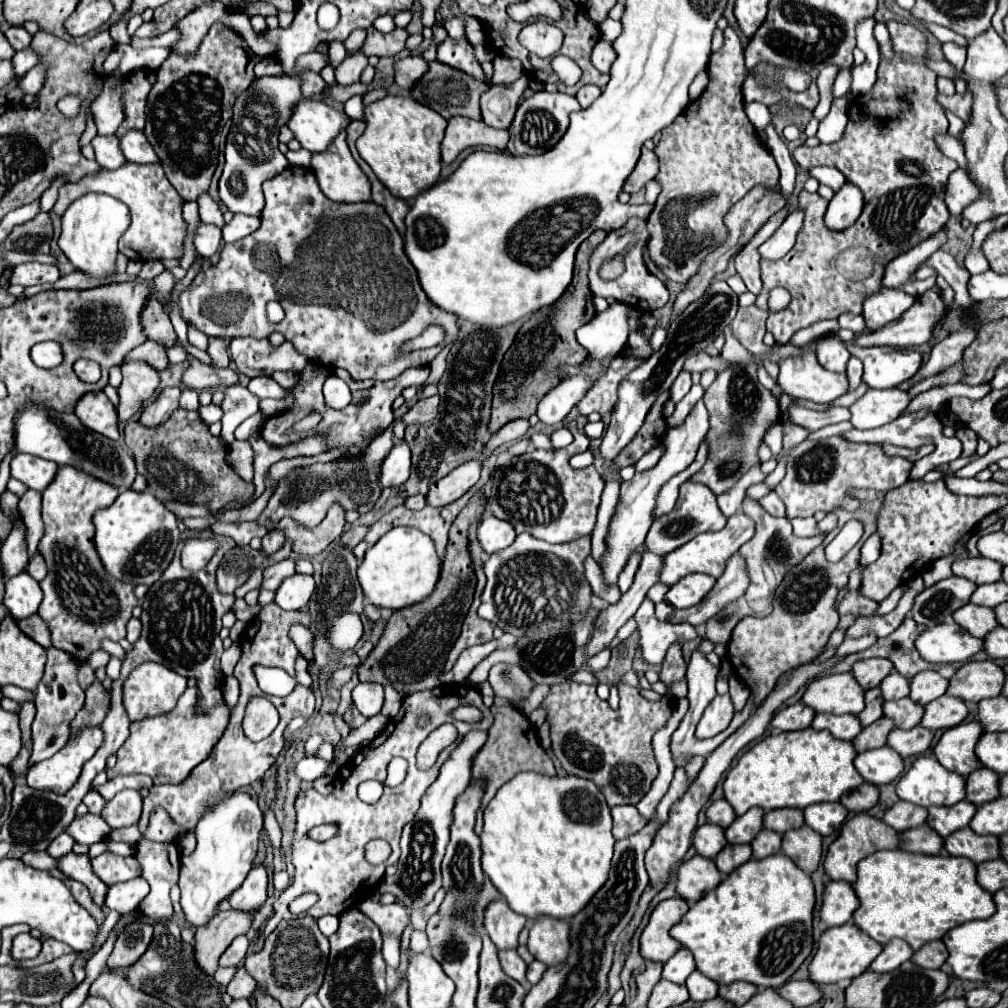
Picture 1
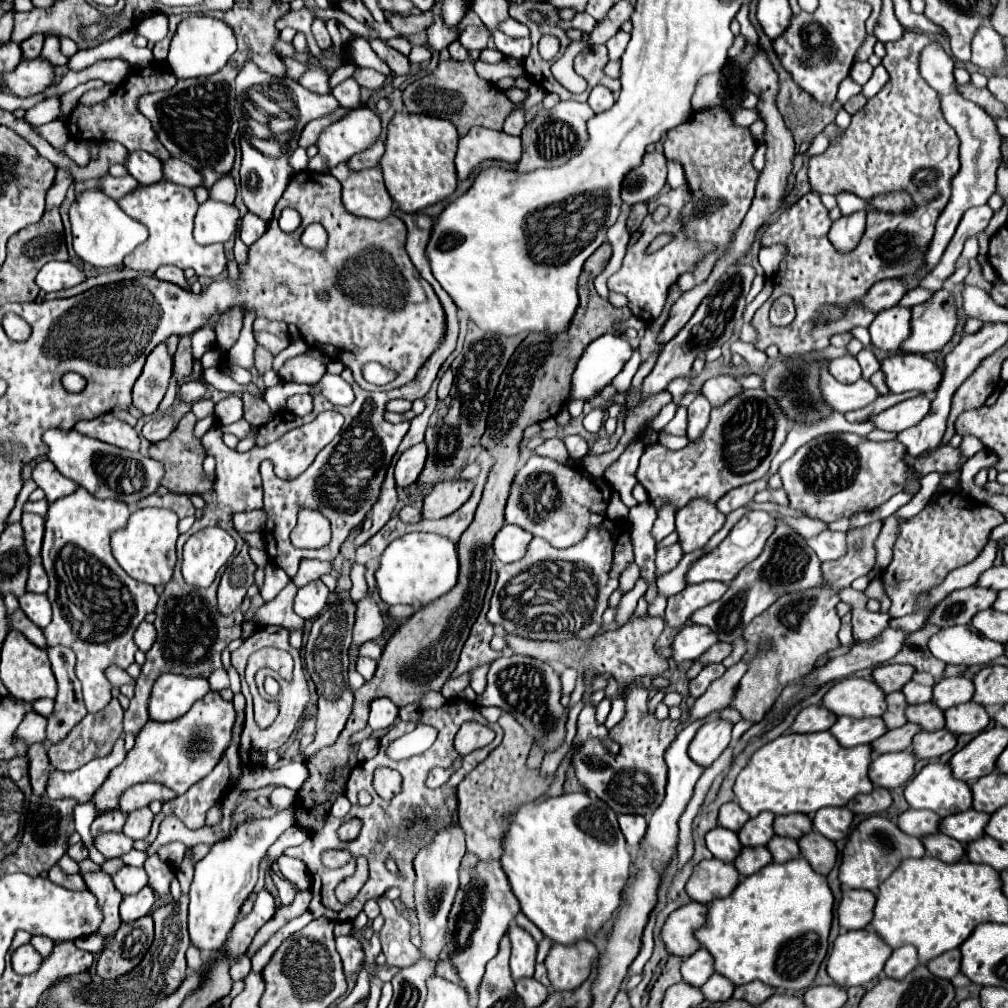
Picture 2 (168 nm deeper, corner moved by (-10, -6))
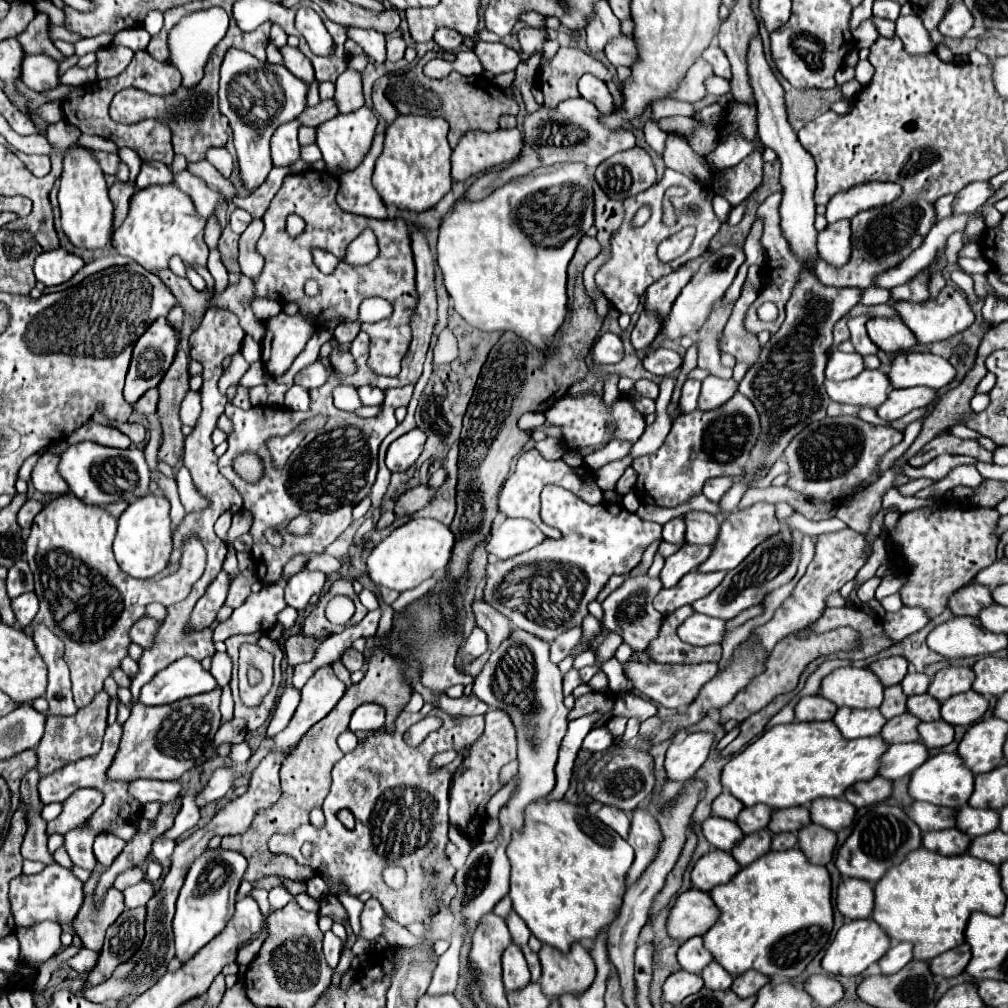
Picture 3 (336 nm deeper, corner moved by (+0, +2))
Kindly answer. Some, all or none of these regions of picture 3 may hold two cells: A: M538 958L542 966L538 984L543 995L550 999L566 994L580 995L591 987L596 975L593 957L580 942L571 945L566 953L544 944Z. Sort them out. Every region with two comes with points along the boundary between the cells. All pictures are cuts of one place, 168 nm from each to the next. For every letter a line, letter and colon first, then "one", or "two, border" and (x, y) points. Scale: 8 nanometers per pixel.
A: one

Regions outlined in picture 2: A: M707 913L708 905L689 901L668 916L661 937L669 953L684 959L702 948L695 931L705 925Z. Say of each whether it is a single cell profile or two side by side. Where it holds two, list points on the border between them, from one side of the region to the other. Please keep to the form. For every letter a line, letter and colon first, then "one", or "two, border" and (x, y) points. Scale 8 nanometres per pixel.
A: one

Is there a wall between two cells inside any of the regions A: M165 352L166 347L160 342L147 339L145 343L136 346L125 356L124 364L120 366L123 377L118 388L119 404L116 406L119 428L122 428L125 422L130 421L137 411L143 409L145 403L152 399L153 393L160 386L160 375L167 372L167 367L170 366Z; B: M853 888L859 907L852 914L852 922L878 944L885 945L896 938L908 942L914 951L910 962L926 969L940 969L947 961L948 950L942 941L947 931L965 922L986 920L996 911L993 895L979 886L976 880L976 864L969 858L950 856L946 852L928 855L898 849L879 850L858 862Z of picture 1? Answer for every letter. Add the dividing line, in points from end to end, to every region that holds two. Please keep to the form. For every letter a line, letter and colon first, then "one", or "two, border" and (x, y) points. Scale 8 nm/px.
A: two, border (124, 363), (126, 361), (144, 361), (160, 374)
B: two, border (941, 939), (927, 941), (914, 951)

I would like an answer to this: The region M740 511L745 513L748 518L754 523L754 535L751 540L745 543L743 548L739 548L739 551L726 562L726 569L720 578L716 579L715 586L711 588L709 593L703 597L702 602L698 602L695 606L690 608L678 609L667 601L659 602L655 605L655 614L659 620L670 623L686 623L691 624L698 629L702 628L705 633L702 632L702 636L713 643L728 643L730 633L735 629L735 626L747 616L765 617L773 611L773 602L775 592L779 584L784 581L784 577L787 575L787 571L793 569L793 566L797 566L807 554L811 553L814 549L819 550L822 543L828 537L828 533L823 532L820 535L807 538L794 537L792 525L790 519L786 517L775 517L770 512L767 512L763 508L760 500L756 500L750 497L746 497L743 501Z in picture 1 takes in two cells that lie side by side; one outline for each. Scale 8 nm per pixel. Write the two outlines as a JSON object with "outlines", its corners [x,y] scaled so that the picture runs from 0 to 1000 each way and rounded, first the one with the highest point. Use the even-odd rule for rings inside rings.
{"outlines":[[[[740,493],[737,497],[734,507],[739,509],[742,514],[748,519],[748,531],[745,536],[739,539],[733,547],[739,554],[744,579],[735,593],[732,596],[719,601],[713,609],[710,609],[704,616],[698,618],[696,631],[707,638],[722,638],[724,628],[729,624],[729,621],[741,611],[759,612],[767,606],[767,597],[769,587],[773,579],[778,576],[781,566],[791,562],[801,550],[808,545],[813,546],[815,539],[821,533],[821,529],[816,528],[813,531],[801,534],[788,533],[784,515],[780,513],[769,513],[764,508],[757,504],[754,496]]],[[[731,548],[720,558],[720,564],[714,573],[710,574],[709,581],[692,597],[685,603],[673,604],[662,596],[650,600],[650,609],[654,615],[665,618],[686,619],[692,624],[698,618],[713,609],[732,593],[738,591],[744,579],[742,563],[738,552]]]]}

